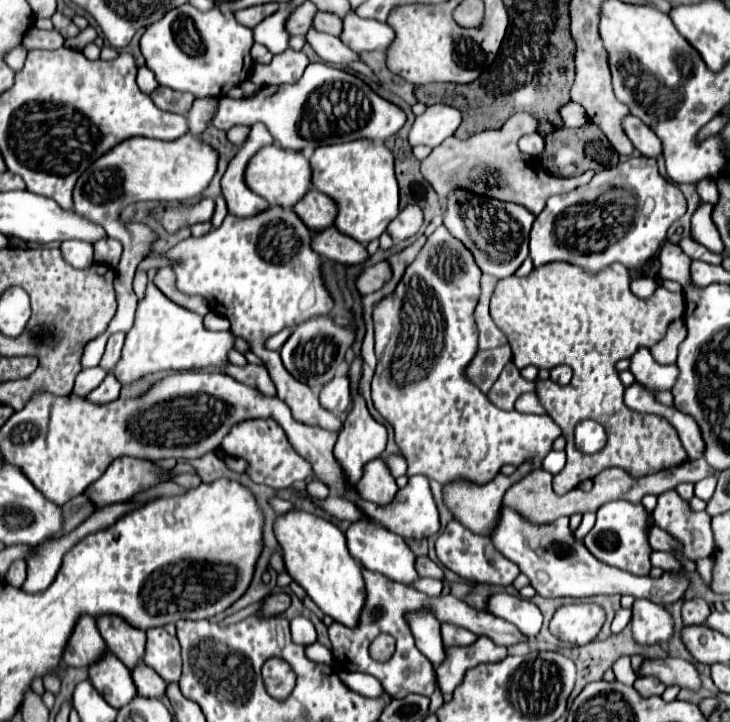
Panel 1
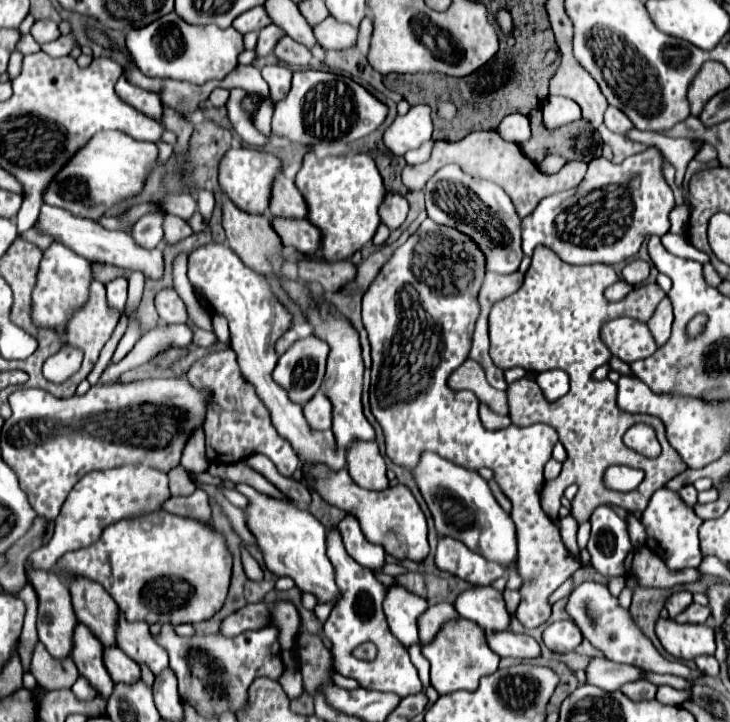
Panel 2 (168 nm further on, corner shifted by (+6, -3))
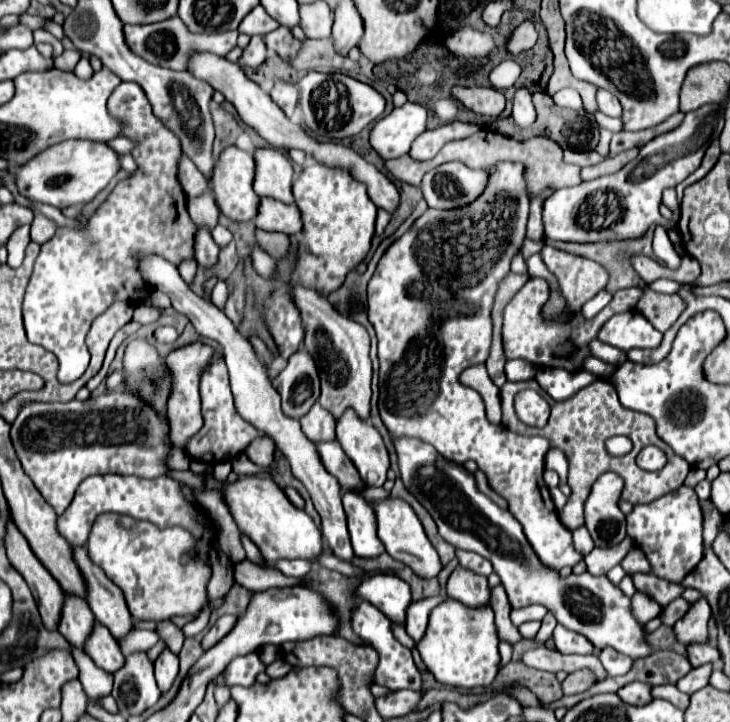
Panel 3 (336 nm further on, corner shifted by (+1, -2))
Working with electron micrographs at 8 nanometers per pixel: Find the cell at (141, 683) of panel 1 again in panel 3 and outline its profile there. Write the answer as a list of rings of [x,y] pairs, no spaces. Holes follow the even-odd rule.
[[[98,622],[94,624],[94,632],[90,634],[90,640],[86,640],[86,650],[88,650],[86,654],[94,660],[94,664],[98,664],[98,668],[110,674],[124,666],[124,656],[118,648],[118,642]]]

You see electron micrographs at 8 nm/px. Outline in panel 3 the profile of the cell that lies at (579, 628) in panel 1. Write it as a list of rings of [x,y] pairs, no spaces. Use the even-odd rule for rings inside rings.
[[[556,626],[554,644],[556,644],[556,650],[562,654],[592,654],[594,652],[594,646],[582,634],[570,632],[564,626]]]

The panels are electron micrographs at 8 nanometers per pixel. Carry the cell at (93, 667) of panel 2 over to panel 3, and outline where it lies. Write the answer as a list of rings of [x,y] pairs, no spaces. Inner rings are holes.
[[[66,596],[66,604],[62,608],[62,620],[58,624],[58,632],[70,644],[84,648],[84,642],[90,636],[92,626],[94,626],[94,614],[90,612],[86,600],[74,600],[74,596]]]

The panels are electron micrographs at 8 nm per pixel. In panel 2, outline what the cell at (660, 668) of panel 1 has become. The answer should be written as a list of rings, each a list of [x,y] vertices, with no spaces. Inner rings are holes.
[[[595,657],[587,667],[587,683],[597,685],[605,691],[617,691],[623,683],[645,679],[645,675],[647,675],[645,669],[613,663],[605,657]]]

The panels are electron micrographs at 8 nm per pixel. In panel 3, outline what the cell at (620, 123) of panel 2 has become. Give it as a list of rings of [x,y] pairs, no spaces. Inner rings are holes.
[[[596,88],[596,102],[598,102],[598,110],[604,112],[606,116],[620,118],[622,106],[620,106],[618,98],[612,92],[606,92],[604,88]]]

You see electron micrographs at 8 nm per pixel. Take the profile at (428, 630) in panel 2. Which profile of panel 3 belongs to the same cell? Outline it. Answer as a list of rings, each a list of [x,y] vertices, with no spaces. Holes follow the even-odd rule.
[[[434,596],[434,598],[410,602],[410,608],[406,610],[406,632],[412,640],[418,642],[424,636],[428,626],[428,614],[442,600],[446,600],[446,596]]]

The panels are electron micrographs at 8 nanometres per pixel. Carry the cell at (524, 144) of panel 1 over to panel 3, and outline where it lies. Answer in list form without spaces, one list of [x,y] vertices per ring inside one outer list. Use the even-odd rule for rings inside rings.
[[[516,88],[512,118],[514,118],[514,122],[520,128],[526,128],[526,126],[530,126],[536,120],[536,112],[534,112],[534,104],[532,104],[532,94],[530,94],[528,88]]]

